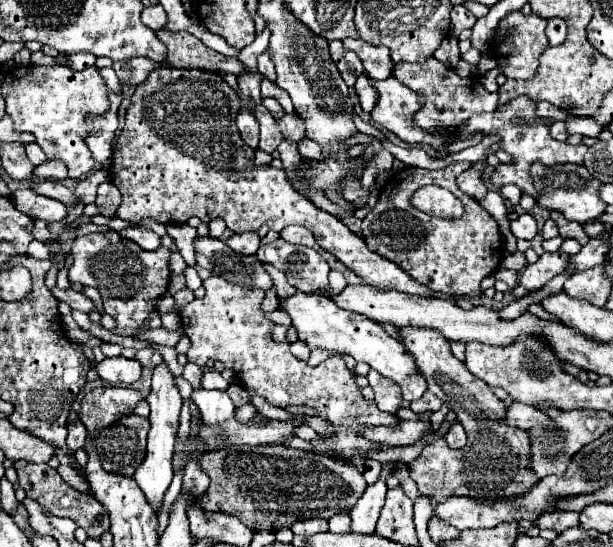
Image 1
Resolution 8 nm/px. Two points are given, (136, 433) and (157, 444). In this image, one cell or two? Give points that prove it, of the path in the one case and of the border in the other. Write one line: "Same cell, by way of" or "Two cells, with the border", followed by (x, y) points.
Two cells, with the border (133, 477), (136, 469), (142, 466), (142, 463), (146, 460), (147, 436), (151, 427), (148, 418)

